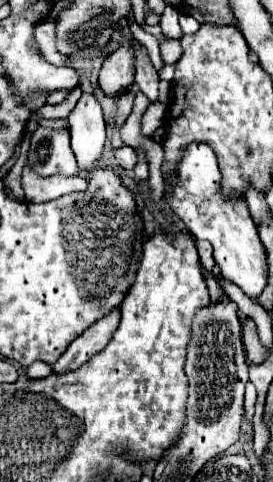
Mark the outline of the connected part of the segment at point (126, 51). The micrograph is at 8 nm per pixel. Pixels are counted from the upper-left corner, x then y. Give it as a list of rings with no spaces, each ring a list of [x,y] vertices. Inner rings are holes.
[[[124,42],[120,50],[104,60],[98,86],[106,96],[118,96],[134,82],[134,50],[130,42]]]

